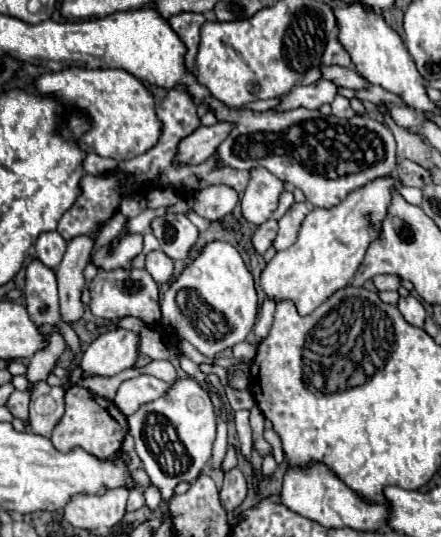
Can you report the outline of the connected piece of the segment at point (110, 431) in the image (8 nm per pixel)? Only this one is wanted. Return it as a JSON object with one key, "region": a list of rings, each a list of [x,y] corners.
{"region":[[[72,385],[66,391],[64,401],[66,401],[66,413],[60,419],[60,423],[54,427],[54,433],[50,437],[52,445],[60,453],[68,453],[74,447],[80,447],[98,459],[104,459],[104,461],[116,459],[118,451],[122,447],[122,441],[128,433],[126,417],[118,411],[118,407],[112,401],[108,401],[108,399],[104,399],[104,397],[84,389],[80,385]]]}

